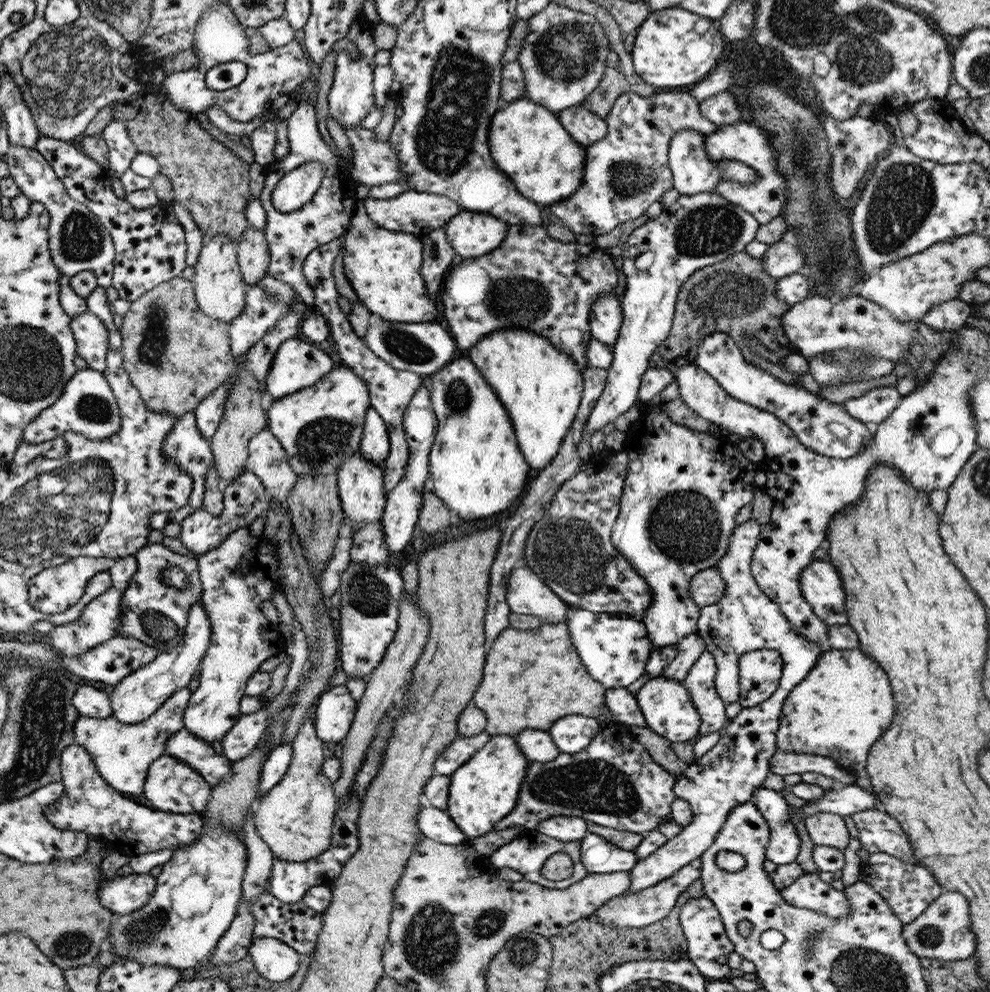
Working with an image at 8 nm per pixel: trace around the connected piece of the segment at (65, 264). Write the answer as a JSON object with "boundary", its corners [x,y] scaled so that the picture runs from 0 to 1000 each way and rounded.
{"boundary":[[[11,147],[4,155],[9,177],[16,181],[21,196],[31,200],[31,204],[41,204],[49,213],[49,251],[58,271],[62,273],[61,303],[67,317],[79,319],[90,314],[88,301],[78,297],[71,289],[71,281],[80,274],[93,273],[98,286],[106,291],[113,289],[116,261],[116,246],[110,232],[102,222],[86,207],[75,202],[57,177],[47,161],[34,149]]]}

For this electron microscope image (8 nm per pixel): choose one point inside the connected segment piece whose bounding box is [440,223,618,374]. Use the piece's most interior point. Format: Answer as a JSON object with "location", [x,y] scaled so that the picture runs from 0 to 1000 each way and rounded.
{"location":[536,283]}

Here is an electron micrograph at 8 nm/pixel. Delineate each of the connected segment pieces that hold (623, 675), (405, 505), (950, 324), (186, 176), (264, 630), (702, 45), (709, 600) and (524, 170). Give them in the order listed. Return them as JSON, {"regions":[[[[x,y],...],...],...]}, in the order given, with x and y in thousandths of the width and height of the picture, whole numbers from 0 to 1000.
{"regions":[[[[579,611],[577,617],[573,617],[573,630],[586,665],[600,685],[605,685],[610,694],[634,693],[652,678],[652,671],[661,650],[655,643],[648,625]]],[[[425,390],[418,397],[408,415],[406,429],[414,458],[407,483],[390,500],[390,511],[388,511],[388,519],[386,519],[385,524],[387,540],[389,540],[388,546],[393,558],[404,557],[414,546],[422,529],[422,521],[424,521],[426,497],[429,490],[433,488],[433,458],[440,443],[442,424],[435,409],[434,397],[430,391]]],[[[959,302],[937,313],[930,324],[943,332],[966,334],[975,327],[976,321],[983,318],[983,309],[977,304]]],[[[157,84],[145,85],[144,91],[129,99],[116,102],[112,109],[115,120],[125,120],[129,135],[137,146],[139,154],[154,156],[160,163],[161,174],[168,176],[174,183],[176,200],[174,206],[187,208],[195,216],[195,220],[206,236],[209,244],[215,238],[227,236],[235,244],[240,244],[242,238],[251,230],[252,221],[251,200],[253,200],[253,169],[246,161],[236,156],[229,147],[220,144],[212,134],[205,129],[192,113],[180,111],[168,93],[159,93]]],[[[241,532],[224,548],[211,557],[202,559],[199,563],[205,589],[203,608],[208,614],[215,631],[215,641],[212,644],[212,651],[203,665],[202,690],[195,698],[191,712],[187,716],[187,735],[194,737],[200,744],[206,745],[212,751],[216,746],[227,744],[227,740],[239,730],[243,722],[241,710],[247,701],[247,692],[251,684],[263,671],[272,663],[284,656],[280,655],[278,644],[281,641],[279,629],[273,627],[264,616],[263,608],[273,606],[277,596],[285,596],[283,571],[281,571],[280,556],[272,542],[266,540],[257,541],[253,532]]],[[[673,7],[658,12],[646,24],[637,59],[639,71],[663,89],[687,89],[703,85],[715,77],[727,61],[733,40],[721,20],[700,14],[689,7]]],[[[722,572],[708,575],[697,586],[696,598],[698,604],[707,611],[717,611],[724,608],[732,598],[733,590]]],[[[528,98],[503,111],[494,127],[493,143],[499,163],[529,200],[547,210],[568,204],[583,193],[592,165],[591,148],[578,141],[564,121],[562,114]]]]}

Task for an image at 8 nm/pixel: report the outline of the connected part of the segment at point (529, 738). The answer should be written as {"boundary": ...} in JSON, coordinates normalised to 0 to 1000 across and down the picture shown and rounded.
{"boundary":[[[531,735],[519,743],[525,758],[535,768],[556,768],[567,759],[552,737]]]}

